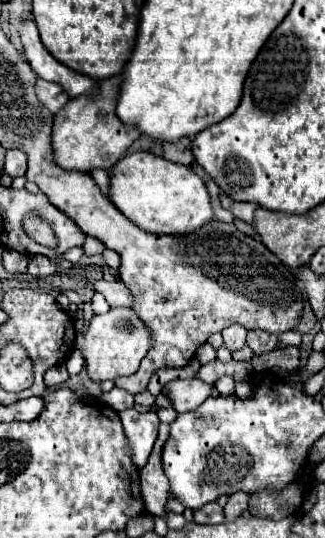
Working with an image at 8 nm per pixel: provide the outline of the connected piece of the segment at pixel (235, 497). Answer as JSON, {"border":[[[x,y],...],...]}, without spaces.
{"border":[[[235,492],[229,496],[229,502],[225,504],[225,520],[231,522],[235,520],[243,510],[247,510],[247,500],[249,500],[249,494],[245,492]]]}

